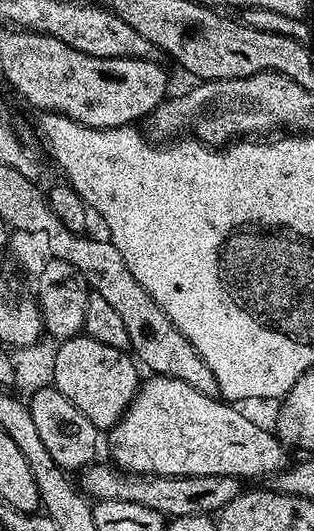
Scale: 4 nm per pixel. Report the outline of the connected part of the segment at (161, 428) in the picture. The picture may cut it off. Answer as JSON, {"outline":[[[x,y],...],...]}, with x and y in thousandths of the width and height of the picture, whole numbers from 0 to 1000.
{"outline":[[[475,708],[475,714],[452,718],[436,729],[436,744],[417,753],[417,761],[398,770],[398,780],[389,783],[357,810],[344,812],[347,825],[347,855],[344,861],[382,883],[414,893],[529,893],[532,896],[736,896],[790,904],[790,900],[831,900],[866,896],[911,876],[908,853],[911,842],[901,838],[892,825],[866,808],[841,810],[818,795],[803,795],[787,782],[768,774],[752,763],[732,761],[726,755],[707,753],[701,748],[675,750],[646,738],[634,738],[621,731],[608,731],[608,723],[583,723],[583,716],[557,716],[554,712],[516,712],[510,708]]]}

